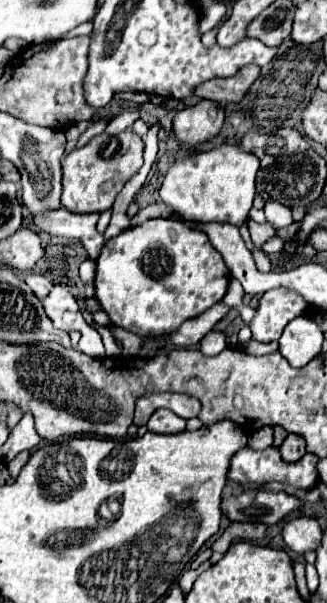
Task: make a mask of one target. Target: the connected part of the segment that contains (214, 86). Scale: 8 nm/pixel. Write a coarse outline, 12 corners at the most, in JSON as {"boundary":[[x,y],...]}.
{"boundary":[[245,66],[231,78],[197,86],[195,94],[217,104],[237,104],[261,74]]}

